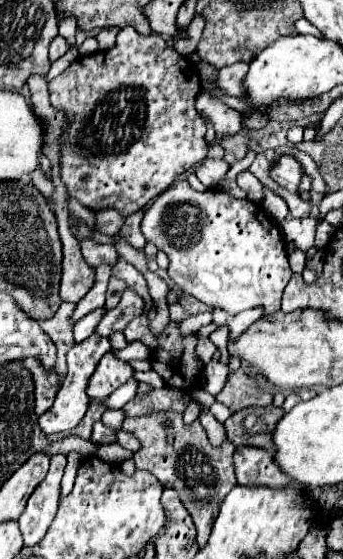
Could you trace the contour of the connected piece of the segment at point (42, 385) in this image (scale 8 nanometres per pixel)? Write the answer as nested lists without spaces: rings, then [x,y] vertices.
[[[34,357],[24,359],[22,363],[32,373],[34,397],[36,397],[36,413],[42,415],[54,403],[54,397],[56,397],[56,391],[58,391],[58,377],[56,377],[54,371],[52,373],[46,373],[42,369],[42,365],[38,365],[38,361],[34,361]]]

